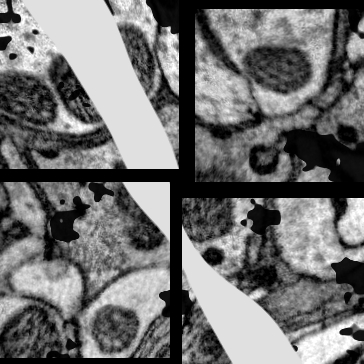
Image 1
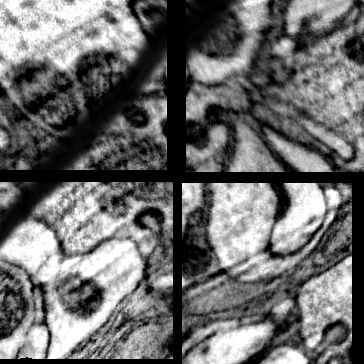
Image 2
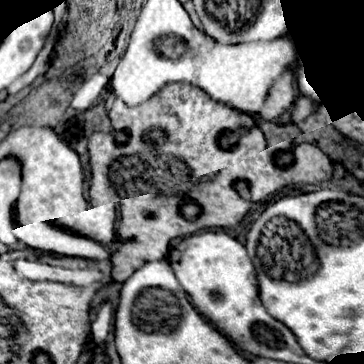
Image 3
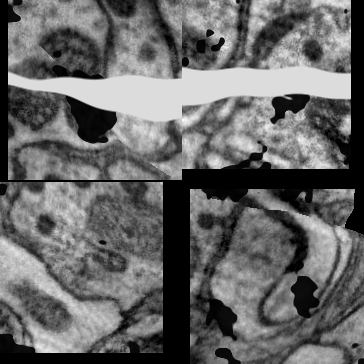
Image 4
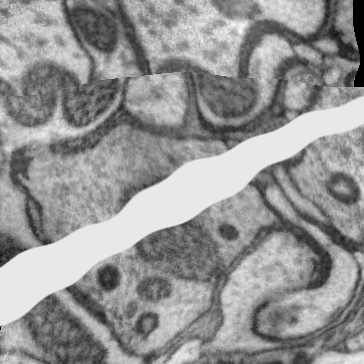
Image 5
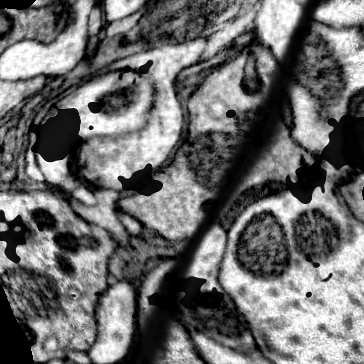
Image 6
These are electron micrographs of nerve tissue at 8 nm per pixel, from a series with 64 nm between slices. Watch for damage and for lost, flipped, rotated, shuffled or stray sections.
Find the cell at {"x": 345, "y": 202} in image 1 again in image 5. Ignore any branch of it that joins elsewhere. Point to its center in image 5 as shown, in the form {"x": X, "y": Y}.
{"x": 306, "y": 310}

